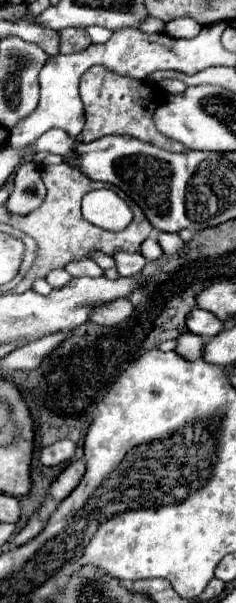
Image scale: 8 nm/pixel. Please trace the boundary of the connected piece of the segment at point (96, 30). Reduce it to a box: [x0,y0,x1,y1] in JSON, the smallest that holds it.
[86,26,112,44]

